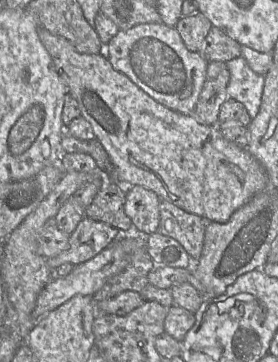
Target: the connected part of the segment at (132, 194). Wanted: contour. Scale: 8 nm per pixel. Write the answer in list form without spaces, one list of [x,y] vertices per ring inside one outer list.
[[[126,186],[125,214],[133,226],[147,236],[158,232],[161,199],[153,191],[143,186]]]

